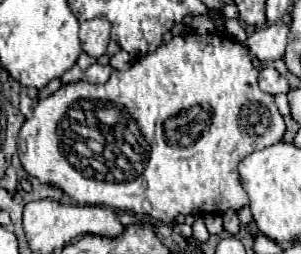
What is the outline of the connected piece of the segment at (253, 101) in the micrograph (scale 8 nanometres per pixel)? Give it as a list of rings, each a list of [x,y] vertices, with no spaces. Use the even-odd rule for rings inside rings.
[[[183,34],[183,36],[173,36],[169,44],[163,44],[159,46],[155,52],[139,58],[129,70],[121,72],[121,70],[113,70],[111,72],[111,78],[105,82],[105,86],[101,84],[91,84],[91,82],[75,82],[75,84],[65,84],[61,86],[53,96],[49,98],[43,98],[37,102],[35,110],[33,110],[33,116],[25,120],[25,124],[21,126],[19,130],[19,136],[17,136],[17,152],[19,152],[19,160],[21,160],[21,166],[27,170],[27,174],[35,176],[39,182],[43,184],[53,184],[57,188],[61,188],[67,196],[71,196],[77,204],[99,204],[99,206],[109,206],[109,208],[115,208],[115,210],[129,210],[133,212],[135,216],[139,218],[153,218],[157,222],[163,222],[163,224],[173,224],[175,216],[177,214],[193,214],[193,216],[203,216],[203,214],[221,214],[229,208],[233,210],[239,210],[241,206],[247,206],[247,194],[239,182],[239,174],[237,174],[237,164],[247,156],[251,154],[253,150],[261,150],[265,146],[271,146],[275,142],[279,142],[283,138],[283,132],[285,132],[285,122],[275,106],[275,100],[273,96],[269,96],[267,92],[263,92],[259,88],[259,72],[253,68],[251,64],[251,58],[249,58],[249,52],[245,46],[241,46],[239,42],[235,42],[233,38],[229,36],[223,36],[223,34],[207,34],[207,36],[197,36],[197,34]],[[75,110],[81,110],[83,114],[87,114],[87,120],[93,120],[93,126],[97,126],[99,130],[107,126],[107,146],[103,150],[103,158],[99,158],[97,154],[67,154],[67,146],[79,146],[77,144],[77,138],[75,138],[75,132],[71,130],[71,114],[75,114]],[[97,110],[111,110],[111,126],[105,124],[99,116],[97,116]]]

